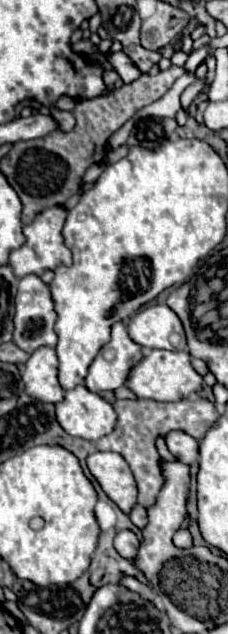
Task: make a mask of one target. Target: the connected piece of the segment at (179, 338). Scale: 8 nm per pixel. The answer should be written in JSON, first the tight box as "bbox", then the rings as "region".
{"bbox":[128,304,186,350],"region":[[[154,304],[134,314],[128,324],[130,338],[146,348],[186,350],[186,334],[180,318],[166,304]]]}

